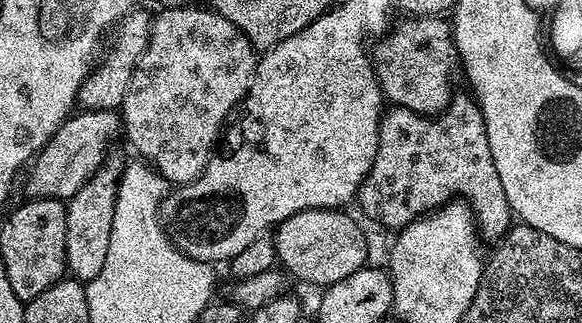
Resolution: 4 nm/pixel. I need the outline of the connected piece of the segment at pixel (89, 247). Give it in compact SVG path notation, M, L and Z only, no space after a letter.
M105 159L92 179L67 201L65 218L65 260L67 271L77 280L88 282L100 274L108 258L115 213L116 194L123 165L118 159Z

